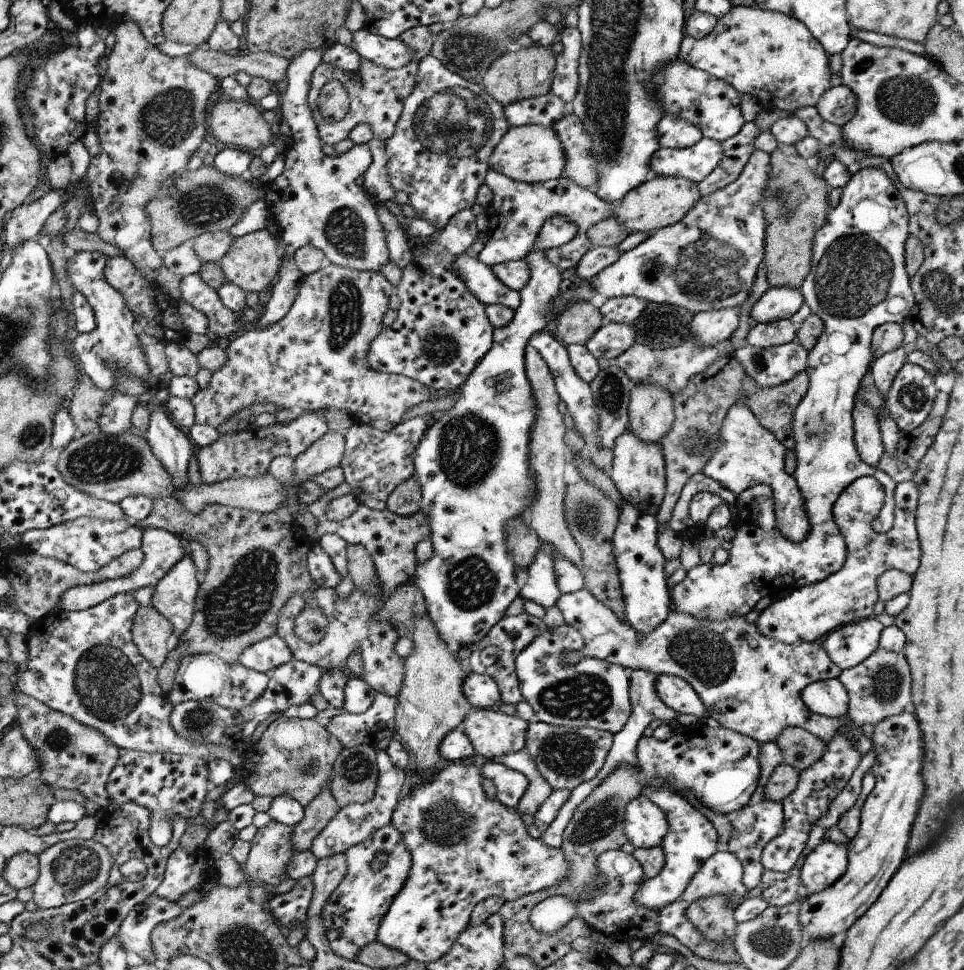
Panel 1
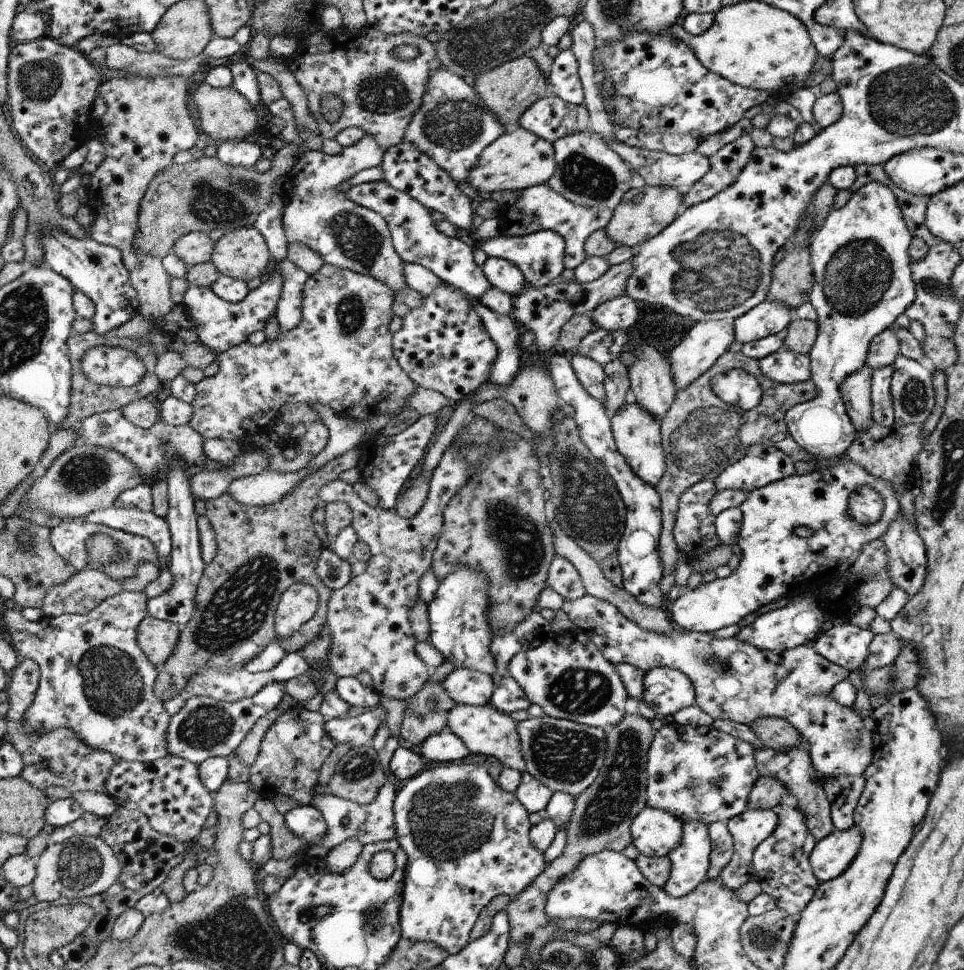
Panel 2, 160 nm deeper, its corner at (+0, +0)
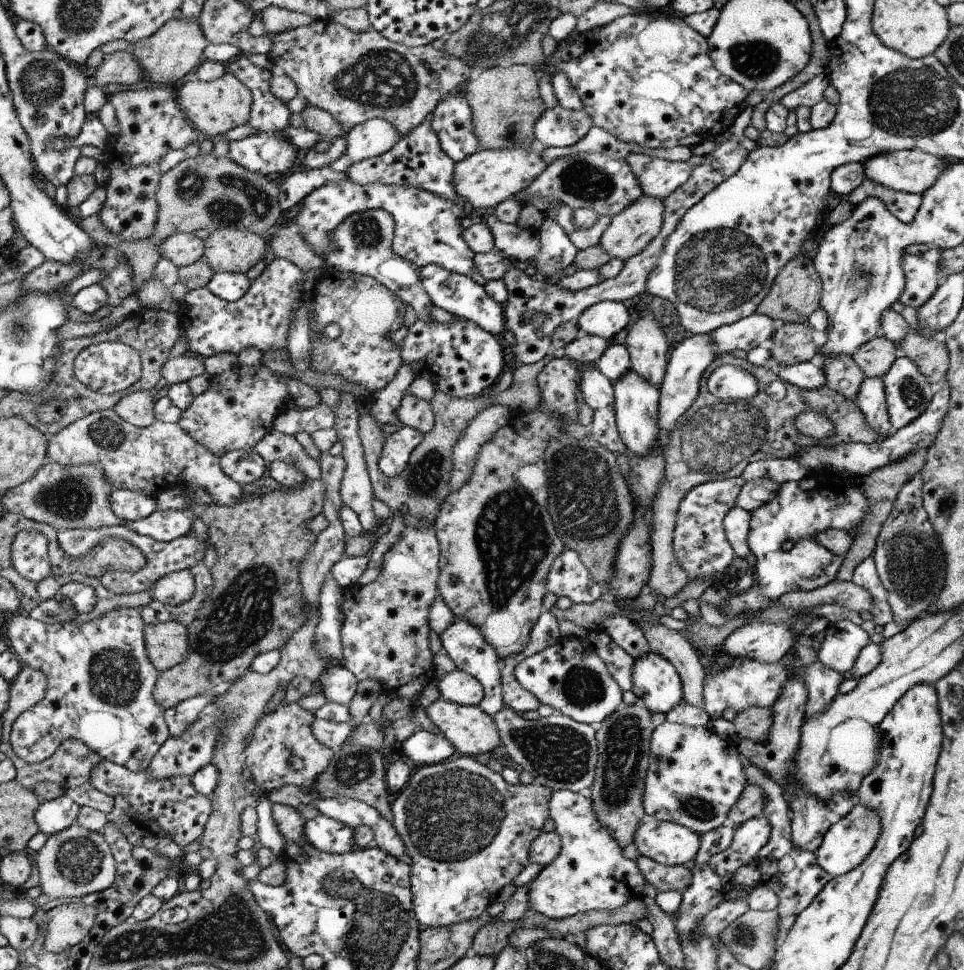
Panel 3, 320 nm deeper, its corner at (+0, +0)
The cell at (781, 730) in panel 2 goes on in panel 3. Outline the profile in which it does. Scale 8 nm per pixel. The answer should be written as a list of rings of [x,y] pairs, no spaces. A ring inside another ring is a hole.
[[[750,707],[736,713],[733,723],[739,738],[764,743],[773,723],[772,711],[766,707]]]

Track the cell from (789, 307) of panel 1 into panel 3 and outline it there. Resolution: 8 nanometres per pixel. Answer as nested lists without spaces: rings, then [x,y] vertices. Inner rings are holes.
[[[756,312],[731,325],[722,325],[709,333],[716,356],[727,355],[734,350],[752,350],[764,340],[772,338],[774,319]]]

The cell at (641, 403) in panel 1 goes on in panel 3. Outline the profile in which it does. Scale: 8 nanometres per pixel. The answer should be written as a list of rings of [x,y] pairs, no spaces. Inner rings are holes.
[[[650,309],[634,317],[636,322],[630,326],[625,340],[631,369],[660,388],[668,364],[666,335]]]

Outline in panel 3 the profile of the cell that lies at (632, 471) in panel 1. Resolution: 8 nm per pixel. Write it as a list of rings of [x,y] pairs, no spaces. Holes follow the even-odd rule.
[[[628,369],[616,382],[613,383],[615,421],[621,439],[627,446],[628,455],[638,453],[645,455],[657,445],[657,416],[659,413],[659,388],[649,380]]]

